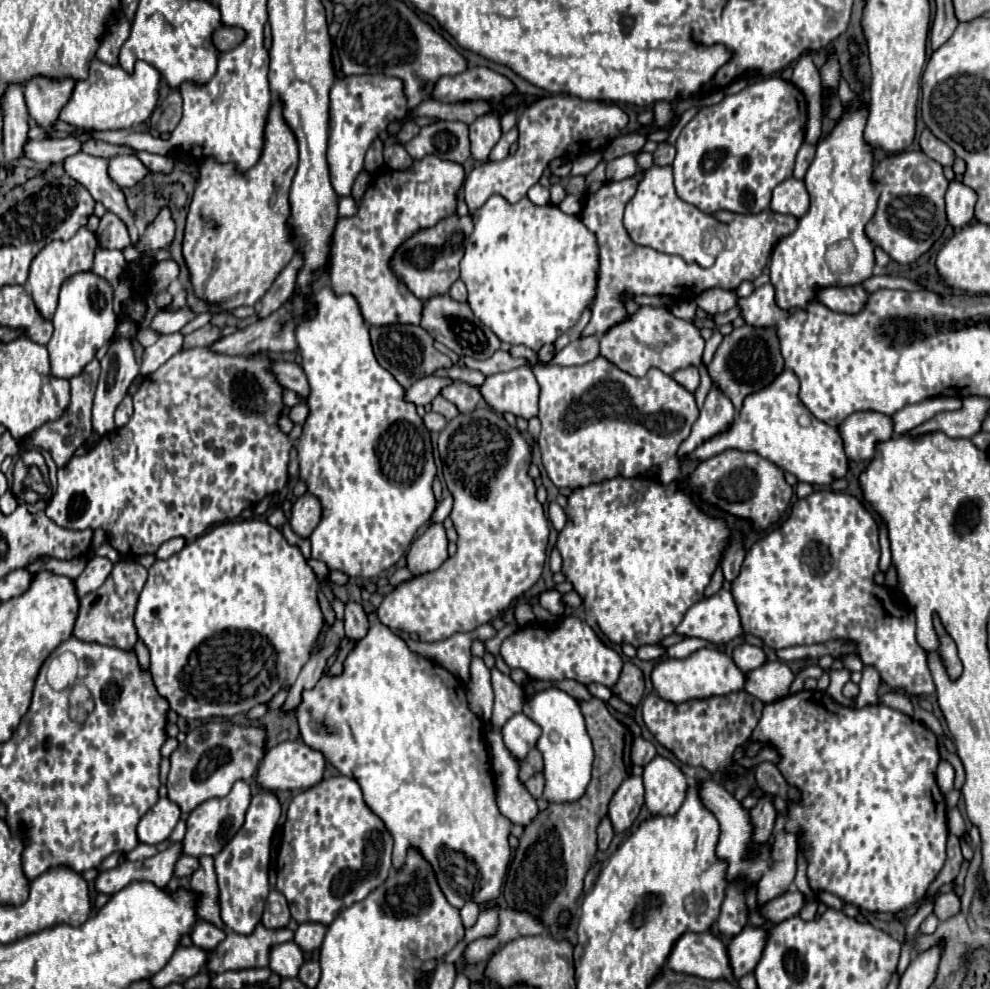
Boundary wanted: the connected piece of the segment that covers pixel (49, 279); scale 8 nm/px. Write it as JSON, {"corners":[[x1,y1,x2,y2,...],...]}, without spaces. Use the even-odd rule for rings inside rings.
{"corners":[[84,227,84,229,80,229,72,239,68,239,68,241,52,241,52,243,48,243,48,245,34,257,34,261,32,261,32,265,30,265,30,275,28,275,26,287,28,287,28,291,32,293,36,307,40,309,40,313,42,313,46,319,52,319,52,315,54,315,54,311,56,311,58,291,60,291,60,285,66,281,66,277,70,277,72,273,78,273,78,271,92,269,96,245,98,245,96,235,90,233,90,231]]}

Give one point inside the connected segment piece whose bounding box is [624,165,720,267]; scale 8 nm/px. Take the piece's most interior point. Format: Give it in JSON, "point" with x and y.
{"point":[656,217]}

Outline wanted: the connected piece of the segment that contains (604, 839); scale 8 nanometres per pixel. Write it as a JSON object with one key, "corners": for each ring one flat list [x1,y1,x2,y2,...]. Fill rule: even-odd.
{"corners":[[604,817,604,821,602,821,600,827,598,827,598,851,606,851,606,849,610,847,612,837,614,837,612,825,610,825,608,817]]}

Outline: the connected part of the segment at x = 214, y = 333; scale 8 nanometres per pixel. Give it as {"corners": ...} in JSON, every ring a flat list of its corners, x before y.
{"corners":[[204,325,202,329,194,331,192,335,186,335,184,337,184,349,190,349,190,347,208,347,216,341,222,339,222,331,216,327,216,325]]}

